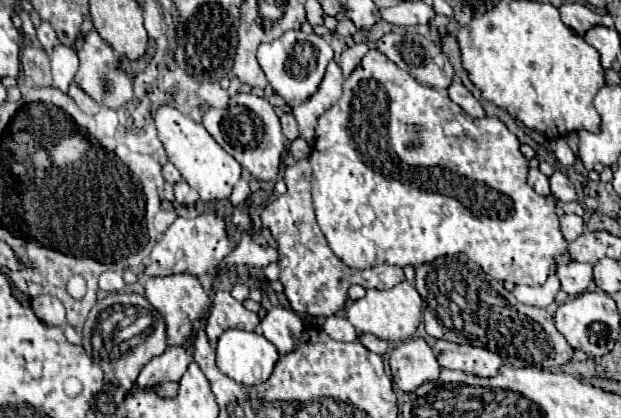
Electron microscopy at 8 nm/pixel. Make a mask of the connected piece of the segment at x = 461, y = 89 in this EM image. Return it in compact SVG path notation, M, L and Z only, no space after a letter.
M455 79L455 81L451 83L451 87L449 87L449 97L451 97L451 101L455 101L461 109L465 109L465 113L469 113L471 117L483 117L483 115L485 115L481 103L473 97L473 93L471 93L459 79Z

